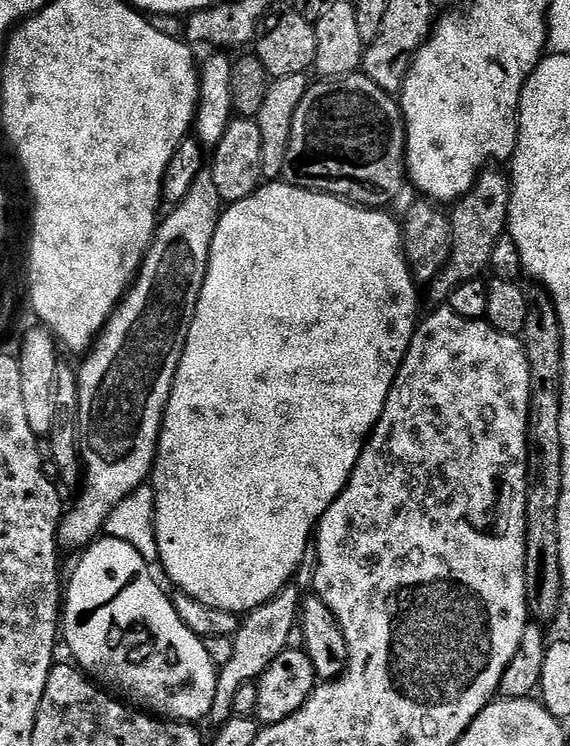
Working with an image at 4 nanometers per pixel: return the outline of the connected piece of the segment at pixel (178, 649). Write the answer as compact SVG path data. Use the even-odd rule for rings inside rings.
M107 535L93 540L87 548L83 549L81 556L84 557L77 562L76 569L72 572L72 581L69 584L67 581L66 595L62 600L62 640L63 643L64 640L68 643L68 648L72 651L73 658L71 657L71 659L93 681L99 682L105 689L111 690L117 697L123 698L129 705L135 706L145 713L155 714L157 717L177 722L200 722L203 716L205 719L212 711L218 669L214 666L214 662L210 662L210 654L206 654L203 639L193 634L190 626L186 626L186 622L182 622L182 618L178 618L178 610L172 605L172 596L160 589L159 582L152 577L151 570L153 569L150 564L144 560L142 554L134 546Z

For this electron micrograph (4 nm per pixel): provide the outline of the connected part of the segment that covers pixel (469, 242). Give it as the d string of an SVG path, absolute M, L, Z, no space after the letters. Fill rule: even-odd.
M485 170L468 192L450 212L452 226L452 254L448 264L440 275L431 281L432 296L436 302L444 302L451 297L452 292L462 282L483 277L486 269L492 263L494 246L506 235L508 226L508 207L512 197L512 186L507 175L500 172Z

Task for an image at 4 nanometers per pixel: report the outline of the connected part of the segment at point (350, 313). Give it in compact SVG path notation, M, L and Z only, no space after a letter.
M268 182L256 189L254 194L250 194L242 202L227 205L221 211L220 220L216 223L216 233L214 242L210 246L210 258L208 259L208 269L204 285L200 291L200 297L196 303L196 311L192 313L188 321L188 335L184 338L184 350L180 354L180 365L176 371L176 380L172 383L172 393L168 399L168 408L164 411L164 425L160 428L160 445L156 447L156 462L150 473L150 485L156 493L155 505L155 528L157 538L157 550L159 552L159 563L164 564L164 572L177 585L179 591L185 592L193 600L200 600L204 604L209 604L215 608L221 608L227 612L237 614L247 614L259 604L264 604L271 600L276 593L281 592L289 583L288 580L296 572L296 567L304 560L304 551L309 551L310 541L326 514L326 510L337 500L340 492L352 476L354 466L358 462L360 452L364 449L365 443L372 434L380 420L382 410L386 406L386 398L392 389L394 378L398 374L401 362L404 361L406 350L410 346L413 336L416 335L418 315L416 316L416 287L417 281L414 279L413 269L408 263L408 257L404 251L404 237L401 225L389 213L384 210L373 210L362 208L359 204L350 204L346 200L339 200L336 196L322 194L321 192L311 192L305 188L299 188L293 184L283 182Z

